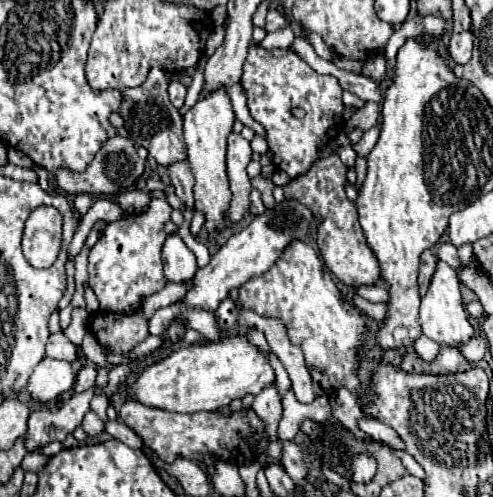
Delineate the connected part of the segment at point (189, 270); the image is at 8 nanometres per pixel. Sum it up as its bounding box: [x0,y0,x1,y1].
[162,233,198,283]

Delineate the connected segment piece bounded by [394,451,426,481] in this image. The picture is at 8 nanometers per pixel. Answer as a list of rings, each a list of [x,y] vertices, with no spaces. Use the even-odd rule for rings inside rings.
[[[394,451],[398,457],[400,457],[400,461],[404,463],[404,467],[406,467],[406,471],[410,473],[410,475],[414,475],[414,477],[418,477],[418,479],[426,479],[426,473],[424,473],[424,469],[422,469],[422,465],[412,457],[412,455],[408,455],[406,451]]]

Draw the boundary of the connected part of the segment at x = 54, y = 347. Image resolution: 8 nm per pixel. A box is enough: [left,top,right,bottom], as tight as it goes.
[46,333,78,361]

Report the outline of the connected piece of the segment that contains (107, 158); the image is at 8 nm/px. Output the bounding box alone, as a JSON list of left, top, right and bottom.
[54,135,144,195]

